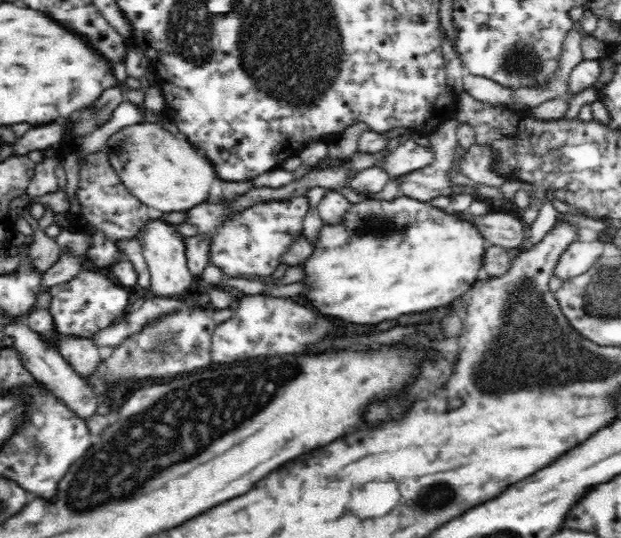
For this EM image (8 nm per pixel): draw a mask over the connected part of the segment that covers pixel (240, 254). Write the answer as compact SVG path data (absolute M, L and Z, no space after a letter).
M305 196L289 200L273 200L270 203L257 203L245 208L243 214L231 214L227 204L197 204L187 212L187 222L197 226L199 232L213 238L208 256L212 264L219 266L225 274L233 278L247 276L269 276L278 268L281 254L293 244L301 234L303 219L311 204Z

